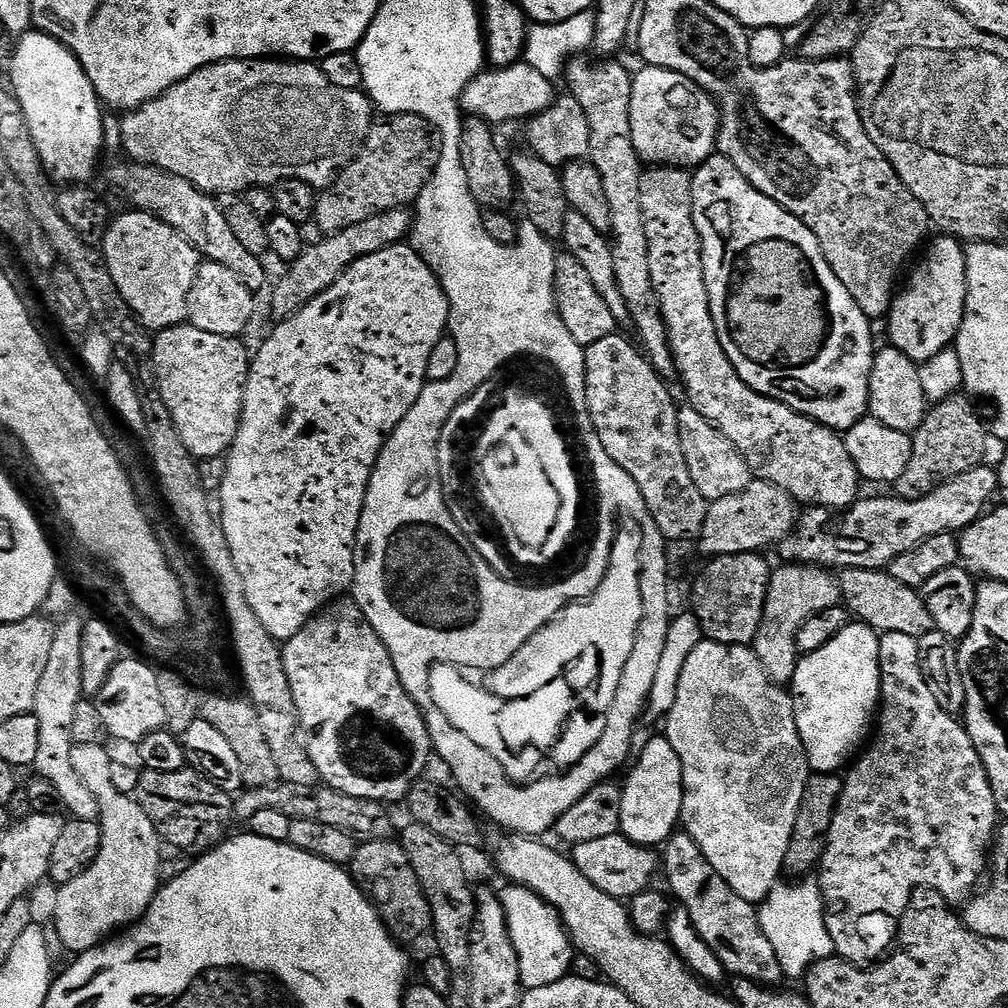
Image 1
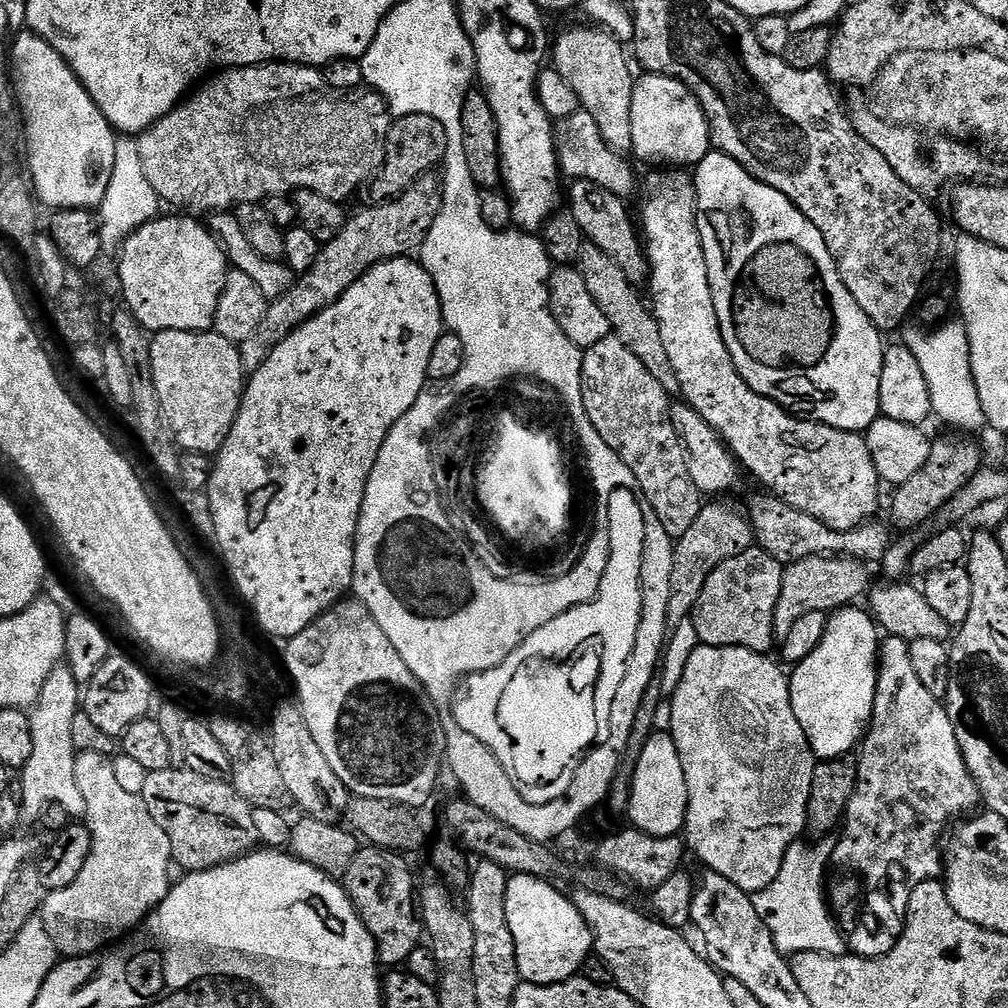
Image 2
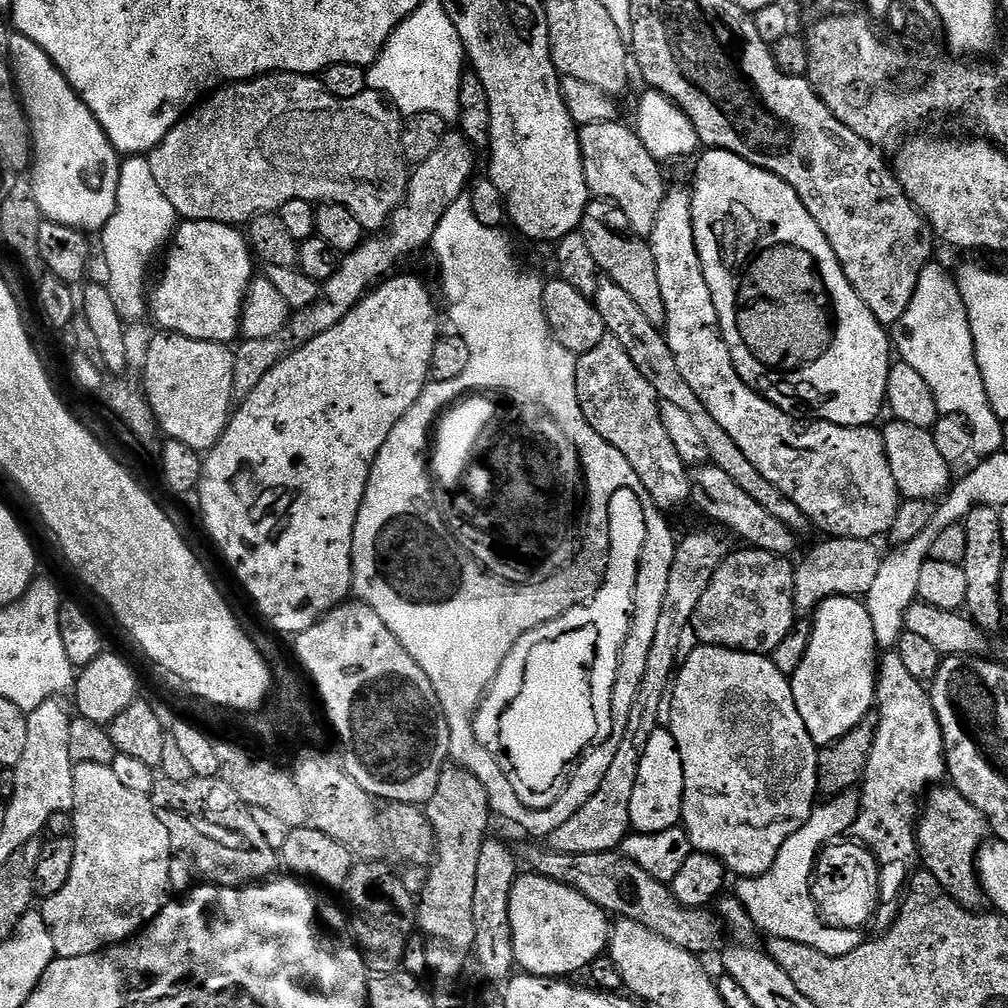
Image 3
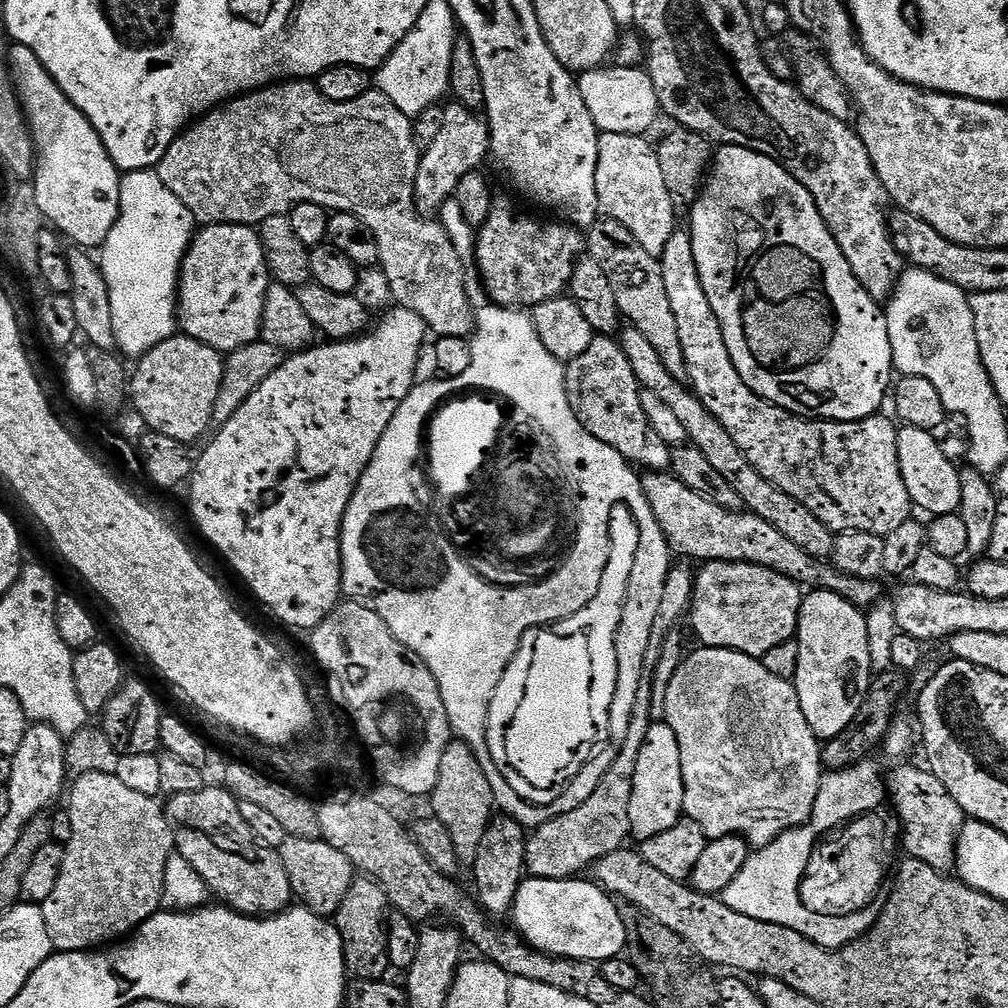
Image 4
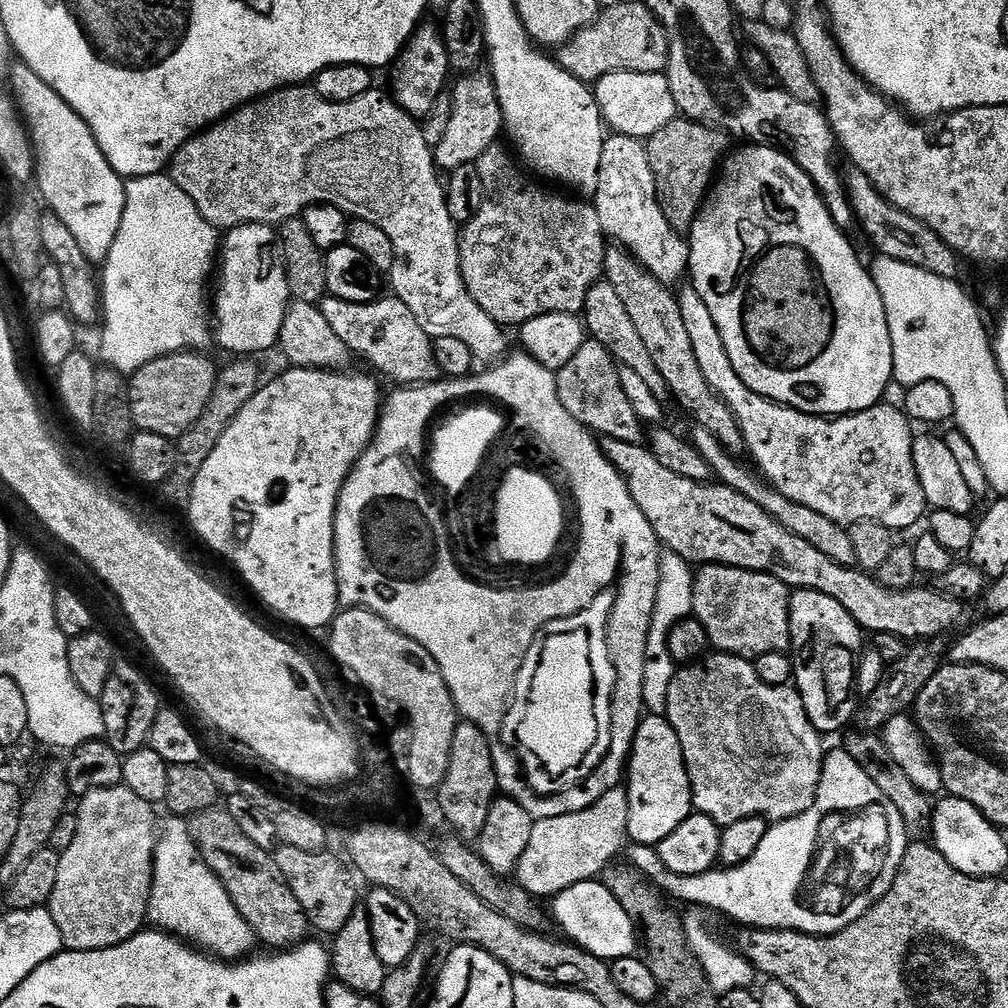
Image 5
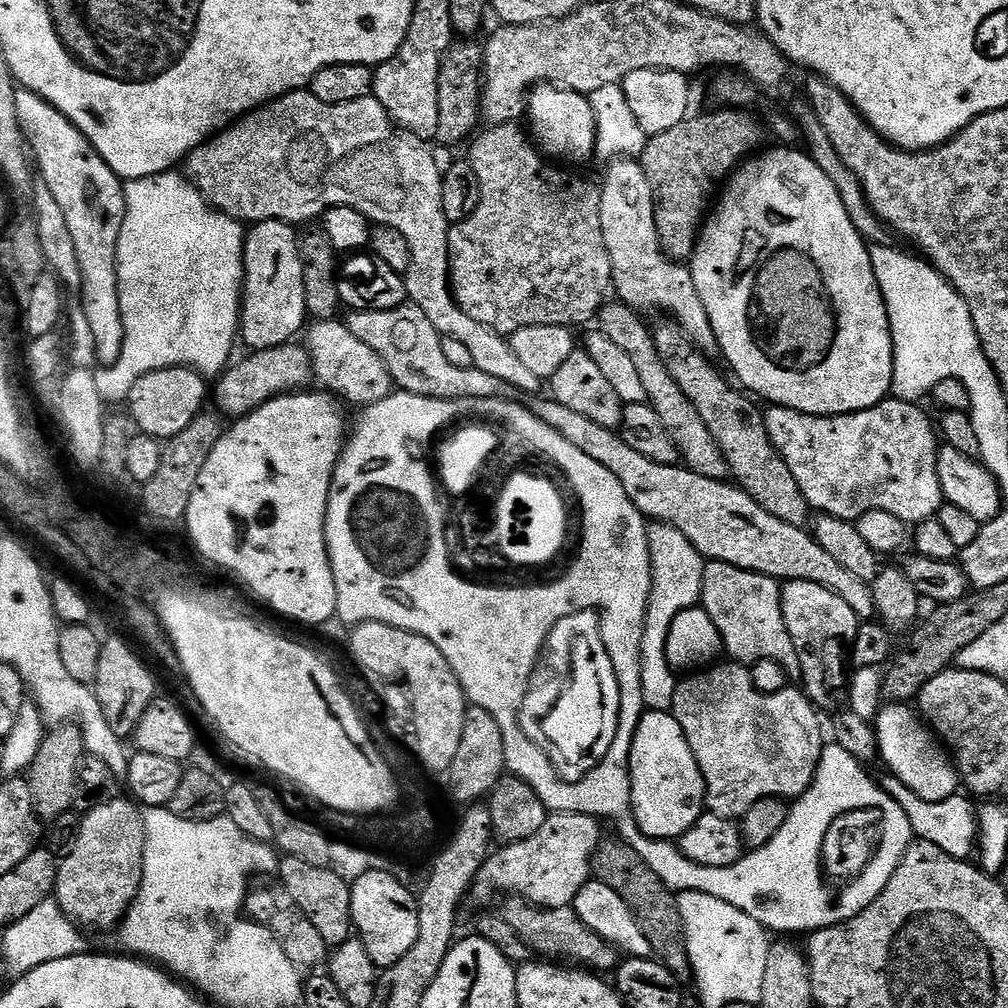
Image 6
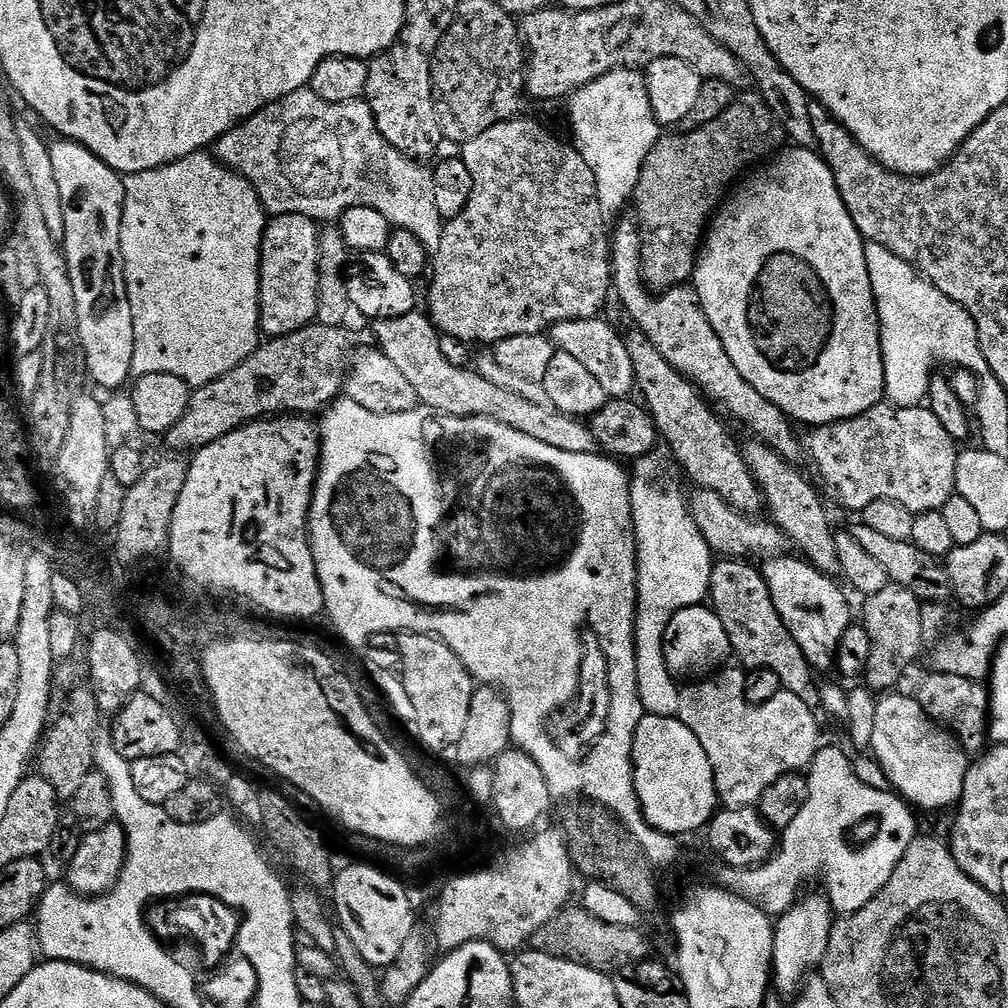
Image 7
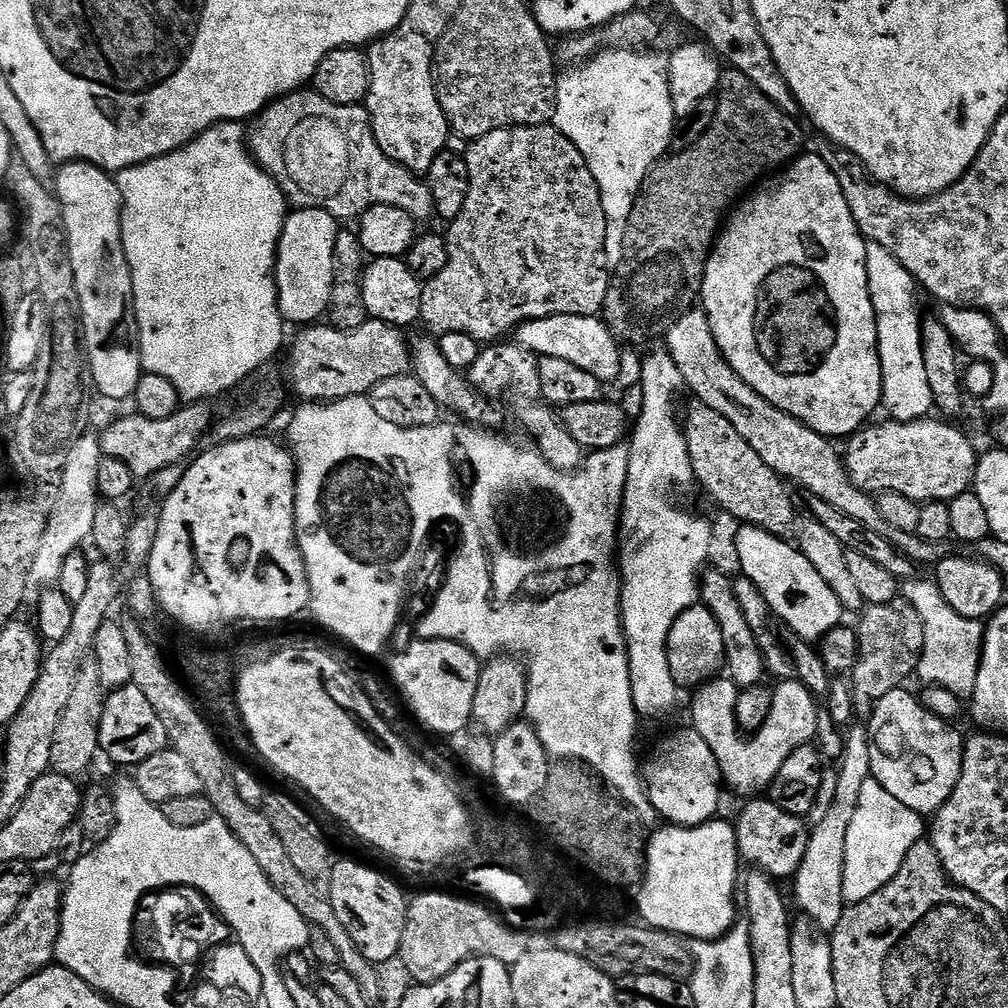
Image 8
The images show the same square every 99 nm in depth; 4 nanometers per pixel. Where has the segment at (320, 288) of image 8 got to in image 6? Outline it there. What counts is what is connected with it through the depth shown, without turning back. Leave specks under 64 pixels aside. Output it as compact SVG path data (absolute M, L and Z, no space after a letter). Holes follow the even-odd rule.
M267 220L253 224L244 237L244 291L240 302L240 330L242 344L252 352L261 352L267 348L277 348L295 341L296 335L303 333L309 319L306 306L306 284L304 267L300 257L301 237L296 236L297 229L284 220Z

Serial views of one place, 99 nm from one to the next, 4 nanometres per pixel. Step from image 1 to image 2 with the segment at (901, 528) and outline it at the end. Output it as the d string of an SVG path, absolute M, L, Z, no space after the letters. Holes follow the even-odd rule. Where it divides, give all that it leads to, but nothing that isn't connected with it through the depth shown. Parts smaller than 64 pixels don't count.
M763 495L749 498L746 515L752 524L755 543L773 555L783 566L811 556L850 556L861 562L883 561L884 552L890 543L886 525L865 522L851 528L849 532L833 532L830 526L818 522L818 518L790 506L779 496Z

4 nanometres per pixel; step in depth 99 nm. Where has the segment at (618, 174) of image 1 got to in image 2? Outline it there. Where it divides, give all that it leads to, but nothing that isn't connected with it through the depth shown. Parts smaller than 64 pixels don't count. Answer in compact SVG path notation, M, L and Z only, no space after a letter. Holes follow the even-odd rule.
M587 27L568 28L557 40L555 37L550 48L551 63L580 99L581 109L588 112L594 122L598 122L598 130L602 130L605 142L615 152L631 153L630 102L634 98L634 75L624 57L625 45L603 28Z

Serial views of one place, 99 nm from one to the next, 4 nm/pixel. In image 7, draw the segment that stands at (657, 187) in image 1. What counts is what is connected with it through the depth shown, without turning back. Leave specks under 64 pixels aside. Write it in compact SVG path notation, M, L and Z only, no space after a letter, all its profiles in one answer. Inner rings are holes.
M881 402L869 412L836 424L822 424L811 429L806 436L806 456L812 459L818 475L824 479L832 496L844 508L856 514L863 513L870 502L889 500L906 506L914 514L938 512L956 490L956 457L958 441L950 438L934 418L927 406L898 408L888 402Z

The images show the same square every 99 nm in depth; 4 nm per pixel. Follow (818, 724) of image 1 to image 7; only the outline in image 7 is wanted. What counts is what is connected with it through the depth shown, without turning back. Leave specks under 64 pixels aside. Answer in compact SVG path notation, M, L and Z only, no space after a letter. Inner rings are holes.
M792 554L773 556L765 559L763 564L762 573L770 590L770 598L786 629L804 651L806 662L820 674L827 668L831 669L836 662L838 642L842 642L842 634L846 634L854 620L843 590L836 585L833 577L819 572L813 564Z

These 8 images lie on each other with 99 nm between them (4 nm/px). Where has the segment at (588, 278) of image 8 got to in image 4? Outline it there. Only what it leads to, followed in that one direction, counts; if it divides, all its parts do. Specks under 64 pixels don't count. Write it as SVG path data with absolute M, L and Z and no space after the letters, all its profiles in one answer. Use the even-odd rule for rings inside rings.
M497 199L493 203L490 218L486 218L486 222L474 236L474 261L476 260L477 266L480 267L484 288L493 303L502 308L531 310L542 302L550 302L569 291L576 261L586 252L586 236L574 224L552 220L543 224L542 221L519 212L508 200Z

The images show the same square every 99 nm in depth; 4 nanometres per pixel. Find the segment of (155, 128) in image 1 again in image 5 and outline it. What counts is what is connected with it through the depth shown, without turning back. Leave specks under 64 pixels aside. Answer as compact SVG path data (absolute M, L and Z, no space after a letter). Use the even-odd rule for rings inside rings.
M308 86L279 88L277 92L271 92L269 96L261 96L259 100L252 100L248 104L243 104L241 108L237 108L235 112L225 116L224 119L216 121L211 128L205 128L203 132L198 132L192 139L187 140L172 155L170 175L179 188L186 190L186 194L190 194L190 202L194 202L194 206L202 214L202 218L206 218L206 222L210 222L218 230L237 228L243 224L279 226L286 220L297 219L304 209L309 208L311 204L338 206L349 217L374 222L374 226L380 227L390 238L390 242L394 242L396 261L390 273L393 288L391 288L391 291L414 315L418 326L421 326L422 330L426 331L426 334L435 340L438 338L460 339L469 347L473 359L477 363L484 363L484 366L499 363L507 355L508 350L506 350L503 327L494 322L466 290L462 278L462 266L460 265L460 232L454 218L450 218L450 210L444 197L446 188L442 183L441 173L436 166L433 145L426 142L424 129L418 123L417 117L411 116L409 112L402 111L391 95L384 93L383 96L379 90L373 90L366 94L358 94L358 98L354 98L354 102L326 102Z

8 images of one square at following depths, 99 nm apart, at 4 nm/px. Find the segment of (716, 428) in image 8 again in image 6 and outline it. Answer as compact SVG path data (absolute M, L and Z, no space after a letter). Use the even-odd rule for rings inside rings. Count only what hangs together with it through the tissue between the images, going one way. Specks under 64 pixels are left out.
M608 302L598 313L598 328L599 331L606 334L606 338L610 338L610 342L622 346L622 351L632 359L648 395L648 403L652 405L654 414L658 414L658 418L662 418L662 426L666 426L674 446L680 451L683 467L702 474L702 478L728 480L730 473L722 450L714 442L714 438L710 438L710 430L706 430L702 418L698 415L698 410L694 410L694 406L686 398L686 394L682 394L678 382L674 382L674 378L670 378L670 374L666 370L666 362L662 362L662 358L658 358L652 328L644 325L644 320L640 316L643 315L637 309L631 308L629 304Z

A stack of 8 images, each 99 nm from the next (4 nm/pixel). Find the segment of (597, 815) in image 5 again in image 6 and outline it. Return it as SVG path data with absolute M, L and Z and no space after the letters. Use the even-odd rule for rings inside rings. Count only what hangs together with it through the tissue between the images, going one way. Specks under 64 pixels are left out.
M551 813L538 834L505 843L491 853L475 879L474 892L484 900L496 891L523 896L541 908L569 907L592 876L592 856L602 843L600 827L601 821L594 816Z

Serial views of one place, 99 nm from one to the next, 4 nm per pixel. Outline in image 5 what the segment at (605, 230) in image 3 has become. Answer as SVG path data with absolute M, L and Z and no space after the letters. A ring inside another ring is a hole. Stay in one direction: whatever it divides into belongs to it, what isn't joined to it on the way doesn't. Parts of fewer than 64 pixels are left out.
M614 244L605 249L604 273L604 278L614 286L618 298L622 298L626 305L626 314L630 314L650 358L654 358L654 366L658 366L658 374L662 374L671 399L676 399L681 410L689 412L696 419L695 427L710 430L710 434L714 434L714 438L718 438L718 442L722 442L728 452L743 453L744 435L738 426L736 415L730 410L728 403L708 385L706 378L702 378L698 357L694 355L694 346L686 331L686 322L682 322L677 293L661 280L654 279L621 245Z

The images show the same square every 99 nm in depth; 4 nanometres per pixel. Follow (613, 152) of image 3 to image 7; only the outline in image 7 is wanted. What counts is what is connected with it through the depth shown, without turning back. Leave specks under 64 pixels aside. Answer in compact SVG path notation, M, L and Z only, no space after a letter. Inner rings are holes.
M623 220L619 221L621 224L614 228L610 236L612 283L615 295L620 295L625 310L632 315L632 320L636 323L633 325L644 332L652 345L662 353L662 358L666 358L666 362L670 362L674 370L684 375L685 380L691 380L721 413L729 412L738 423L745 424L752 431L751 435L755 439L769 444L785 459L798 461L799 456L802 456L802 440L801 437L800 440L796 437L796 432L792 429L793 421L785 416L782 409L774 406L774 402L762 398L762 394L758 394L758 390L754 390L754 386L750 386L750 382L746 382L746 378L738 374L738 366L730 362L726 346L722 346L714 326L710 326L710 318L706 318L702 310L695 287L670 288L655 296L642 283L640 233L633 221L631 224L630 221Z

